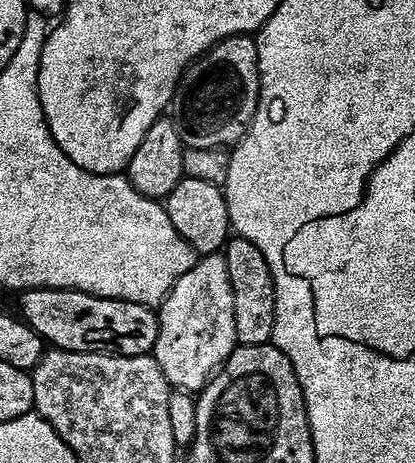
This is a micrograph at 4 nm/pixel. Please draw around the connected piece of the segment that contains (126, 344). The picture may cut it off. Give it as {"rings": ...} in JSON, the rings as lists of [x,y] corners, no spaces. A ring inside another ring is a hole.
{"rings":[[[31,289],[19,295],[20,317],[54,349],[102,354],[143,355],[156,344],[158,313],[150,306],[103,298],[75,289]]]}

